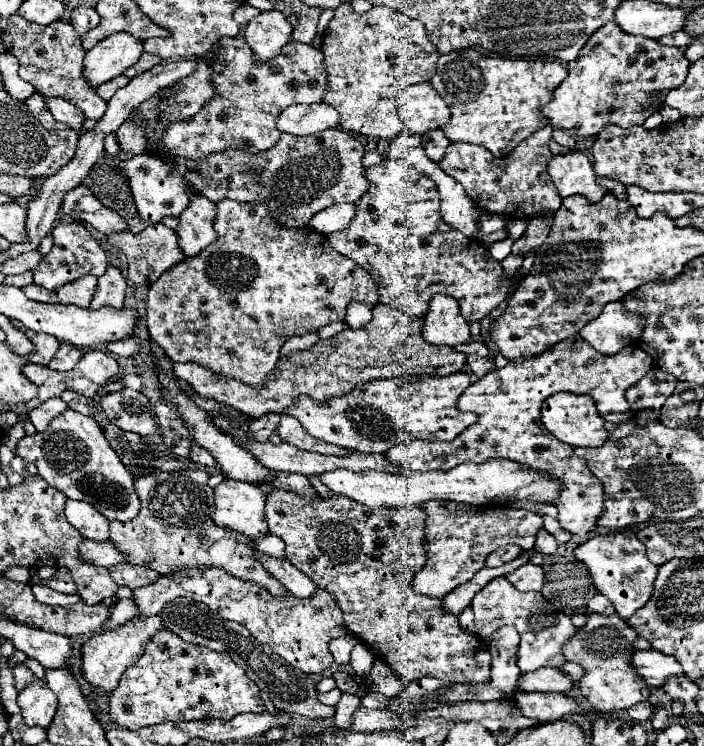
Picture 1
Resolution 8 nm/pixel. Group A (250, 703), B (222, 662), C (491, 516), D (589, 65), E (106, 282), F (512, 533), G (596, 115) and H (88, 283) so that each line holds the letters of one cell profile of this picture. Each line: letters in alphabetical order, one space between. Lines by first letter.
A B
C F
D G
E
H

